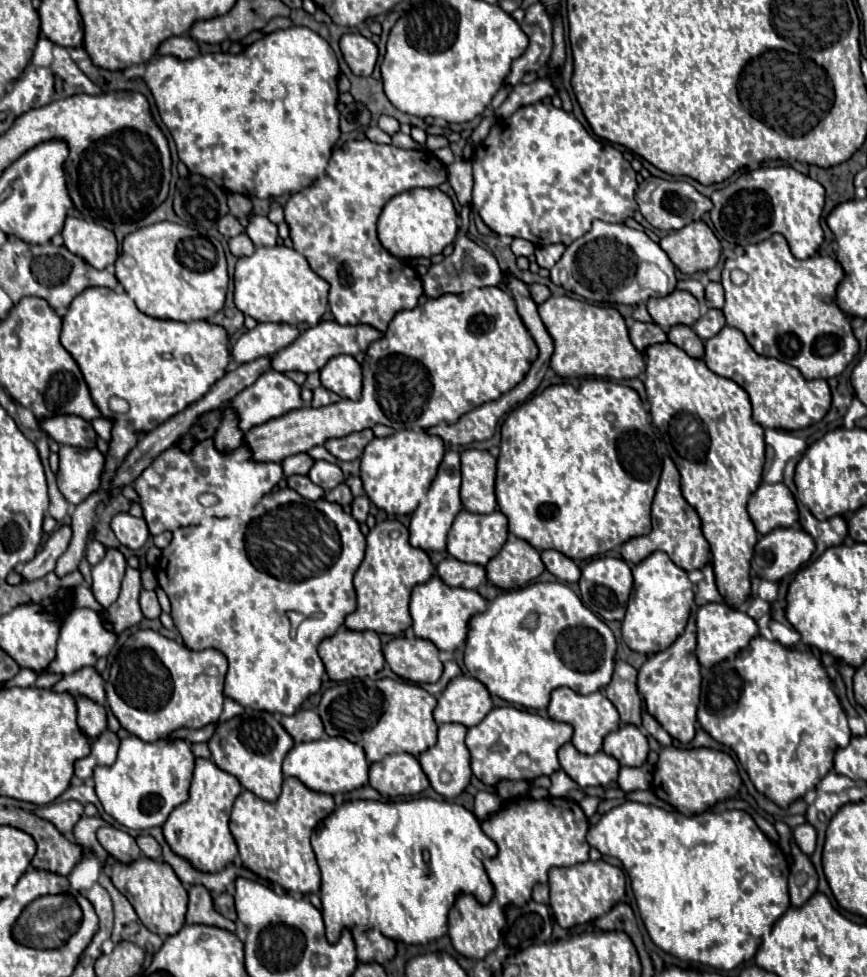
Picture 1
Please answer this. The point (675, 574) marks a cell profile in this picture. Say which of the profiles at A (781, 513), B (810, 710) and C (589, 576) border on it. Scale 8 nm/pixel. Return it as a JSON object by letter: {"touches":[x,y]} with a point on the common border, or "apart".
{"A":"apart","B":"apart","C":{"touches":[630,593]}}

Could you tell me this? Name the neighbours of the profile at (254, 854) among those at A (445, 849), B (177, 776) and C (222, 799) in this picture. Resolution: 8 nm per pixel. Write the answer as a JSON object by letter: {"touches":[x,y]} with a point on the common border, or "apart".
{"A":{"touches":[315,854]},"B":"apart","C":{"touches":[228,825]}}

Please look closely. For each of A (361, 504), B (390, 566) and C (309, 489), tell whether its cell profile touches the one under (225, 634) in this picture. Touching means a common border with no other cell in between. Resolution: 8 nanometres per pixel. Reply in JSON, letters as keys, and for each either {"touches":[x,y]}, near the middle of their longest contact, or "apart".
{"A":{"touches":[354,519]},"B":{"touches":[352,581]},"C":{"touches":[303,498]}}

